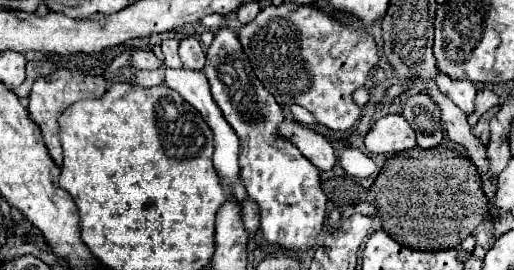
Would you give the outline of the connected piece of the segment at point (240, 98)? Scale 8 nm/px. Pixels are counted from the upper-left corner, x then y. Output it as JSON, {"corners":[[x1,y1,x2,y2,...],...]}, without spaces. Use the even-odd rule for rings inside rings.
{"corners":[[224,26,214,32,214,40,206,52,204,74,210,82,214,102,240,138,240,178,252,200,260,206,262,236,280,244,284,250,306,252,322,232,322,222,328,212,318,168,298,148,278,136,276,124,284,118,282,108,254,76,248,56,232,28]]}

